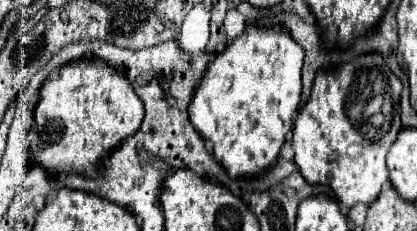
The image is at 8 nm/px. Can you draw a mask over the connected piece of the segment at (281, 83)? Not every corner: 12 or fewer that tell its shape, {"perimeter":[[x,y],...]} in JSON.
{"perimeter":[[252,25],[188,113],[230,177],[266,171],[300,105],[304,49]]}

